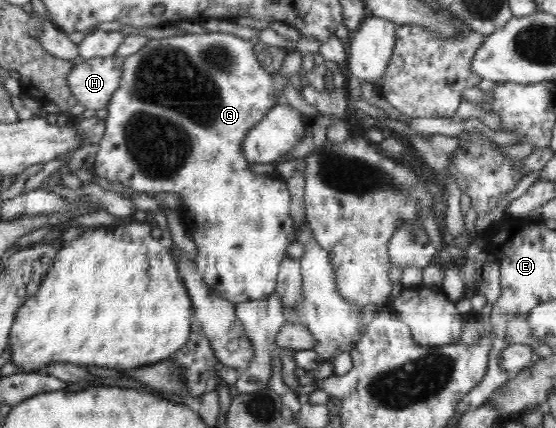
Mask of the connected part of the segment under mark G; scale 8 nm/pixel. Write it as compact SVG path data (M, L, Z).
M207 32L201 34L181 34L161 39L148 39L143 49L134 55L126 58L123 67L123 76L118 91L115 91L111 102L108 104L106 129L102 140L98 143L96 160L93 172L103 177L109 183L117 183L119 191L122 187L131 188L136 192L145 194L178 193L183 202L180 206L181 220L188 233L193 237L197 246L196 268L202 275L204 282L213 288L221 297L233 304L240 304L248 301L255 301L271 295L276 291L276 281L280 270L280 263L286 258L287 247L298 241L299 228L293 224L290 216L291 195L287 190L286 182L275 178L275 174L257 174L249 168L249 161L245 158L241 145L245 142L246 136L260 123L269 110L276 107L284 100L277 102L276 96L282 92L288 83L286 79L278 74L266 73L254 54L254 41L243 40L234 34L222 32Z

